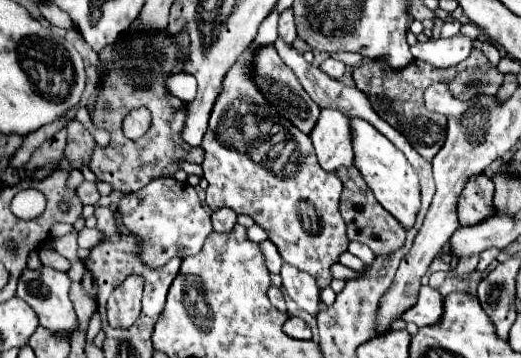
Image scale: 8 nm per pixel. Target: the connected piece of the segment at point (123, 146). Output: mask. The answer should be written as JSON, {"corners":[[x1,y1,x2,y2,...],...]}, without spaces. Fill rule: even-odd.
{"corners":[[182,30,178,38,170,38,166,32,122,32,116,42,104,46,98,54,98,98,90,118,96,128,104,128,110,134,110,144,94,148,90,170,98,180,108,182,118,192,130,194,144,188,156,176,174,176,180,170,180,162,200,164,204,158,202,146,192,148,182,142,182,126,186,120,186,110,182,110,184,102,166,88,166,78,178,74,178,62,182,62,186,46,190,46,186,30],[140,106,150,110,152,126,142,138,130,140,122,132,122,118]]}

